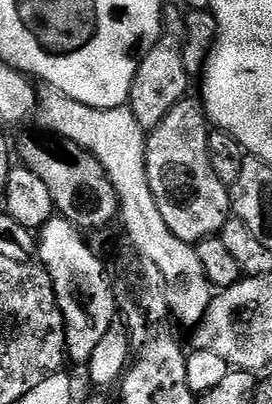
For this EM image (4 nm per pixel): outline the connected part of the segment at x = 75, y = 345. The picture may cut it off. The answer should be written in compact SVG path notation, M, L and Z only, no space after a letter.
M54 216L39 231L39 262L49 273L53 291L65 321L65 348L70 359L88 364L95 347L109 329L115 326L114 287L105 275L105 266L85 243L86 235L73 223Z

